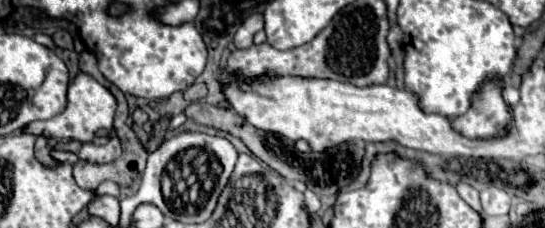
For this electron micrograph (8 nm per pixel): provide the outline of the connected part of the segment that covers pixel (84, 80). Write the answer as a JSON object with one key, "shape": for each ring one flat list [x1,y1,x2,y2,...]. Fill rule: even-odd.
{"shape":[[79,73,69,85,67,99,69,99,69,105,65,107,63,113,59,113,57,117,49,119,49,121,33,121,27,127,23,127,23,131,37,135,37,137,43,135,47,139,71,139,71,141,79,141,79,143,89,143,95,139,99,129,107,129,107,131,113,129,113,113,115,113,117,101,93,77]]}

